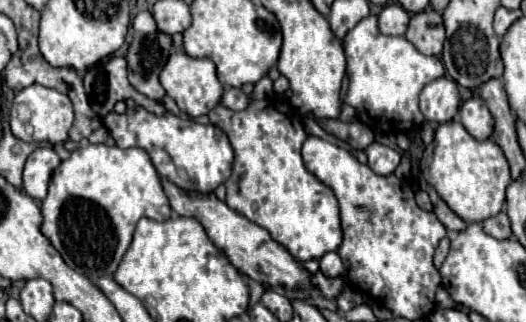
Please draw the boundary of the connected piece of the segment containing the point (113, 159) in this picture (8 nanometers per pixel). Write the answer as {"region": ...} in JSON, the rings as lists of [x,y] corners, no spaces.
{"region":[[[88,145],[70,153],[66,161],[54,171],[48,187],[48,197],[42,203],[42,233],[50,239],[68,267],[86,275],[90,281],[96,277],[112,277],[130,247],[136,223],[142,217],[166,221],[170,217],[168,197],[164,195],[160,177],[144,149],[120,149],[108,145]]]}

